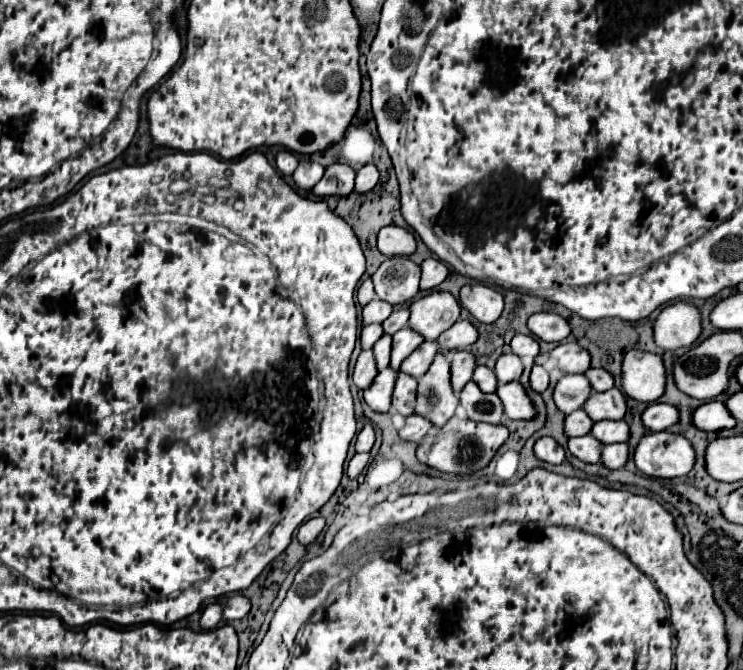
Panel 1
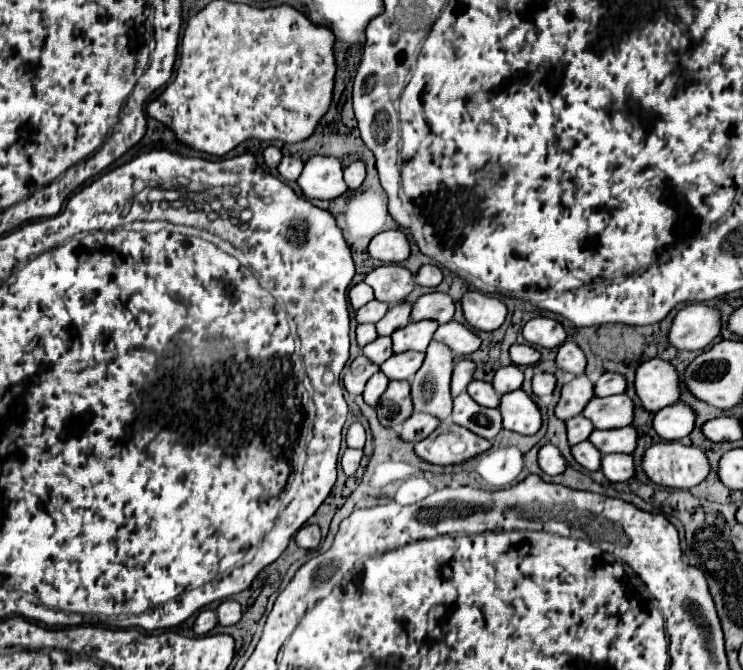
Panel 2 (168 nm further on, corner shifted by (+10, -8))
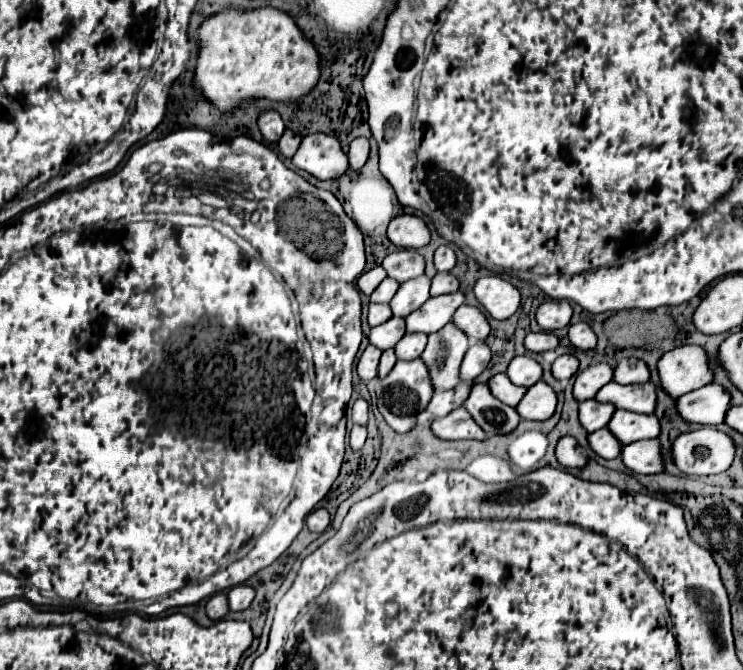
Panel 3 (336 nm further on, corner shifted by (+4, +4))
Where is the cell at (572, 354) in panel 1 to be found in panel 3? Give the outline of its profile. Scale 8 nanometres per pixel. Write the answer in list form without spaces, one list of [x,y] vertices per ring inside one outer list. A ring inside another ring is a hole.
[[[586,322],[572,324],[568,328],[568,338],[570,338],[570,344],[580,350],[594,350],[594,346],[596,346],[596,336]]]

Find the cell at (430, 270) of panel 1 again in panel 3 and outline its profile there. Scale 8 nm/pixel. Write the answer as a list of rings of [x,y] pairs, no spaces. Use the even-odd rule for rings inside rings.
[[[440,246],[436,252],[434,252],[434,266],[438,272],[450,272],[456,264],[456,254],[450,246]]]

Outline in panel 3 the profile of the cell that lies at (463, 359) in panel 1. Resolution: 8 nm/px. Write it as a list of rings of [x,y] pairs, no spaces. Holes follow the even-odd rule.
[[[474,342],[460,366],[460,380],[464,384],[472,384],[472,380],[488,366],[490,362],[490,348],[484,342]]]

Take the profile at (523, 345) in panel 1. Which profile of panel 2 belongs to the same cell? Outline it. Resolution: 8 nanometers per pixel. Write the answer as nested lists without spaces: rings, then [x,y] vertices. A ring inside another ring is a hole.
[[[512,344],[510,358],[518,366],[534,366],[536,362],[540,362],[540,352],[528,344]]]

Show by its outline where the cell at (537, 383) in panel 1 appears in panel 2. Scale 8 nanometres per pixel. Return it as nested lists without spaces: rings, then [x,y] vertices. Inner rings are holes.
[[[540,372],[534,376],[532,380],[532,390],[536,396],[544,396],[544,394],[552,394],[556,388],[556,376],[550,372]]]

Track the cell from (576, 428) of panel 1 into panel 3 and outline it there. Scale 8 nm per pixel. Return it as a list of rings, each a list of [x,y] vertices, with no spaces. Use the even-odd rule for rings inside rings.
[[[586,400],[580,402],[580,424],[584,426],[586,432],[596,432],[604,428],[614,414],[612,404],[600,404],[596,400]]]

